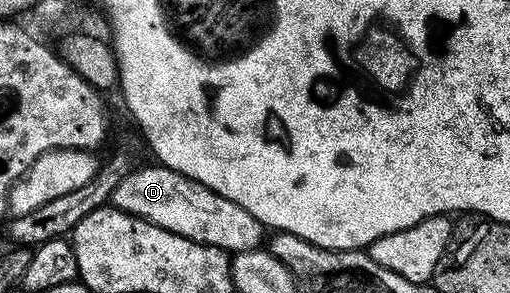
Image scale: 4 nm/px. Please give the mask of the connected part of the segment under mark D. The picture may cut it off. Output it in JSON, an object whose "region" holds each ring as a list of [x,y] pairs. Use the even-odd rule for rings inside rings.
{"region":[[[160,163],[152,164],[131,170],[112,191],[110,204],[119,211],[149,220],[199,244],[221,248],[231,255],[254,251],[262,244],[261,235],[265,233],[265,228],[247,210],[221,197],[208,186],[201,185],[196,179],[185,177]]]}

